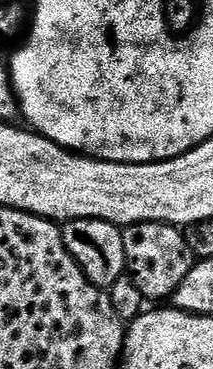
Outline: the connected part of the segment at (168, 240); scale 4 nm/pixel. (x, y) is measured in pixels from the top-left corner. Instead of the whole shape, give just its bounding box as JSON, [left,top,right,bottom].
[122,223,195,303]

